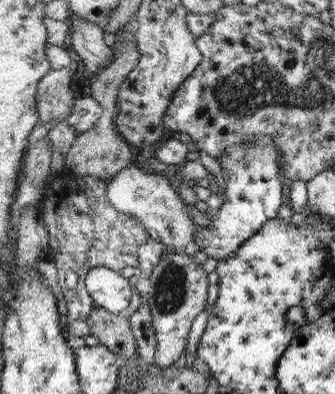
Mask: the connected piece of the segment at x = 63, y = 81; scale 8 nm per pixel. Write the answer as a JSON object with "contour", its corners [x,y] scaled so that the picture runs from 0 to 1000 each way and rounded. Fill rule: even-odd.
{"contour":[[[218,170],[158,178],[119,208],[116,279],[125,312],[200,310],[221,287],[230,251],[215,223]]]}

